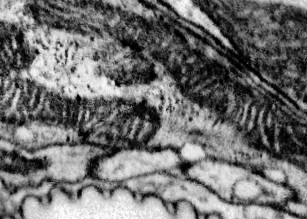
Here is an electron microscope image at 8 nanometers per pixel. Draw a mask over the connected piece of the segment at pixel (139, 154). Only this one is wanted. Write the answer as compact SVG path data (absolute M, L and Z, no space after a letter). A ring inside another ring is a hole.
M120 148L114 154L102 158L94 166L94 176L102 180L128 180L132 176L144 176L152 172L180 174L184 160L174 148Z

